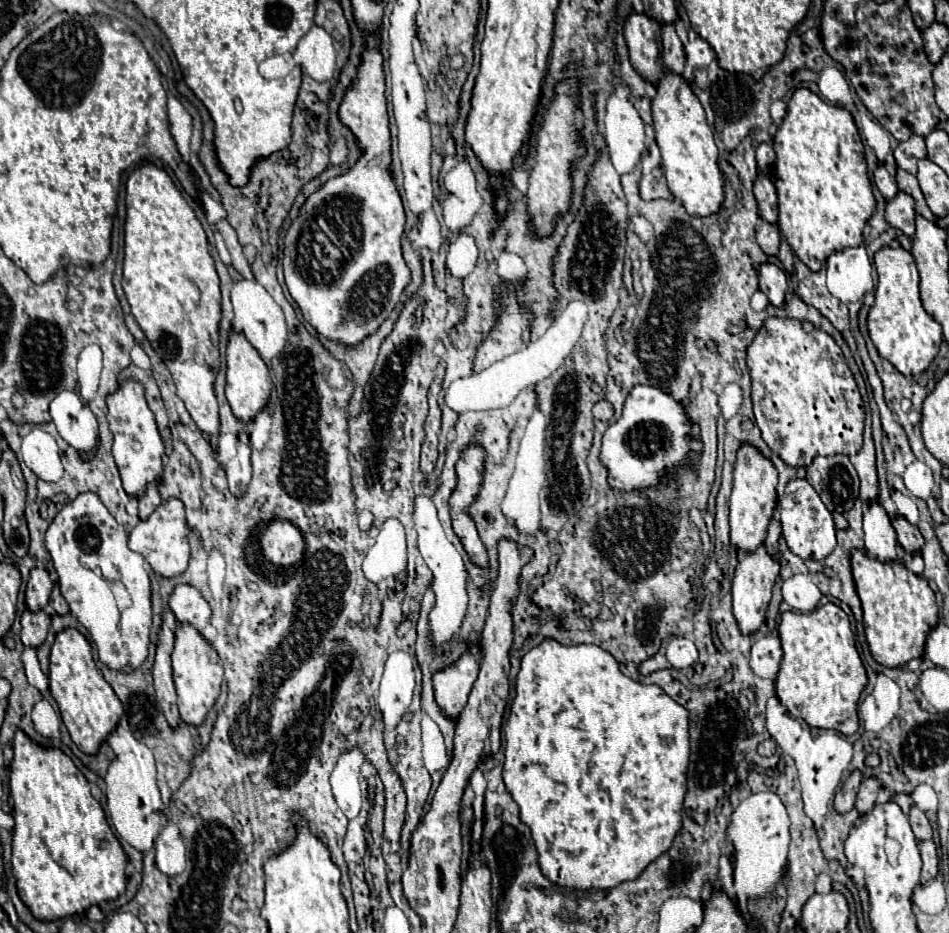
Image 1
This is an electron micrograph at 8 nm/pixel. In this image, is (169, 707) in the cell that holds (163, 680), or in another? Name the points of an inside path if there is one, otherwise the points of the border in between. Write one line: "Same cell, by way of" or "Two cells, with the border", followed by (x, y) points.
Same cell, by way of (166, 695)

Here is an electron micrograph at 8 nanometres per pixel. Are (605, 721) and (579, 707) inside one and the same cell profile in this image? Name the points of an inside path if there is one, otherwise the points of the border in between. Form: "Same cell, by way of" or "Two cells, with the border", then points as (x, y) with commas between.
Same cell, by way of (605, 710)

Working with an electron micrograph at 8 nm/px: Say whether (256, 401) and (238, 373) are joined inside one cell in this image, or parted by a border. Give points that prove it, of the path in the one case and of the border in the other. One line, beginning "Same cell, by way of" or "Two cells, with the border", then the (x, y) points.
Same cell, by way of (250, 385)

